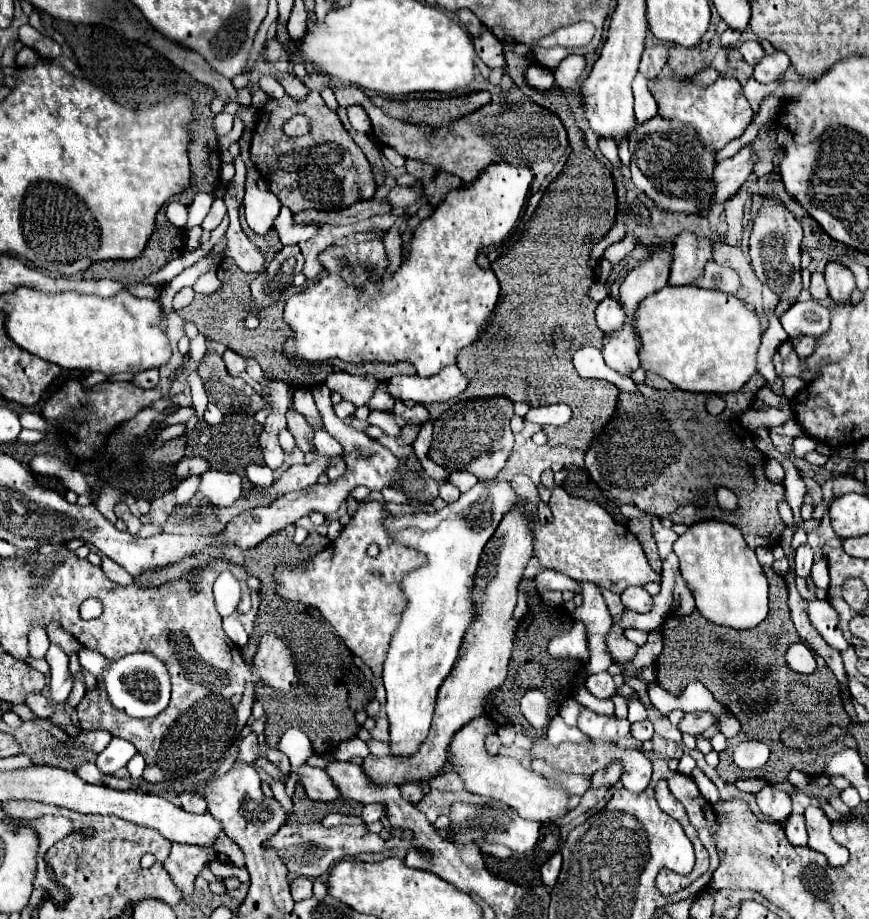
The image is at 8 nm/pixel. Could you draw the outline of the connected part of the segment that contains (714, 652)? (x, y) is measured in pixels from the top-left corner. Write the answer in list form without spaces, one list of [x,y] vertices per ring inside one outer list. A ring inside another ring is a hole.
[[[764,567],[764,573],[766,573],[768,583],[770,583],[770,613],[768,613],[768,619],[764,623],[760,623],[754,629],[736,631],[736,629],[714,625],[714,623],[706,621],[698,611],[694,611],[688,617],[668,615],[668,619],[664,621],[664,633],[662,633],[664,651],[656,659],[656,681],[660,683],[662,689],[670,691],[676,697],[692,681],[704,683],[704,687],[714,695],[714,699],[722,701],[722,703],[726,703],[726,699],[732,699],[730,703],[738,703],[738,699],[760,697],[766,689],[774,691],[774,695],[776,695],[774,707],[750,713],[747,716],[749,722],[745,723],[748,725],[746,727],[743,725],[738,737],[730,739],[730,745],[751,739],[764,741],[772,751],[772,759],[762,769],[740,771],[734,765],[730,751],[720,753],[720,763],[718,763],[716,771],[724,779],[724,783],[728,783],[728,785],[736,783],[738,779],[752,779],[752,777],[766,779],[770,785],[784,783],[788,773],[792,769],[796,769],[796,765],[794,765],[794,751],[796,749],[790,749],[780,741],[780,733],[786,727],[798,727],[798,729],[804,729],[808,733],[818,733],[824,727],[832,724],[839,725],[842,729],[850,727],[850,718],[838,700],[838,681],[820,655],[816,655],[818,667],[810,675],[796,673],[788,667],[786,651],[792,643],[798,643],[800,639],[798,639],[798,633],[796,633],[794,623],[790,619],[786,583],[784,583],[784,577],[778,575],[772,567]],[[742,661],[754,663],[752,677],[756,677],[756,681],[744,689],[740,689],[740,687],[726,689],[726,685],[722,683],[722,677],[720,677],[722,665],[728,665],[734,671],[734,667],[740,665]]]

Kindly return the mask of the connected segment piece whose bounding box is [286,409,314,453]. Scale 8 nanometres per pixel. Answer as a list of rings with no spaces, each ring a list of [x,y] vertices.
[[[288,409],[286,413],[286,421],[288,421],[288,431],[292,433],[292,437],[296,439],[296,445],[306,453],[312,447],[312,437],[314,437],[314,429],[308,425],[308,421],[296,411],[296,409]]]

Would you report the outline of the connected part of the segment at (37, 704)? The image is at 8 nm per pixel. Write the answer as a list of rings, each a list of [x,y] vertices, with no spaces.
[[[32,693],[32,695],[28,695],[26,697],[26,705],[38,715],[38,717],[50,717],[50,713],[52,713],[52,703],[46,699],[46,697],[42,697],[40,693]]]

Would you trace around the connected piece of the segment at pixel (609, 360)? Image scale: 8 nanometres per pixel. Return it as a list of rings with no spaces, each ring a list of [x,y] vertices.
[[[624,325],[620,333],[606,335],[602,347],[604,361],[610,369],[620,375],[630,377],[638,369],[638,355],[636,355],[636,339],[630,325]]]

